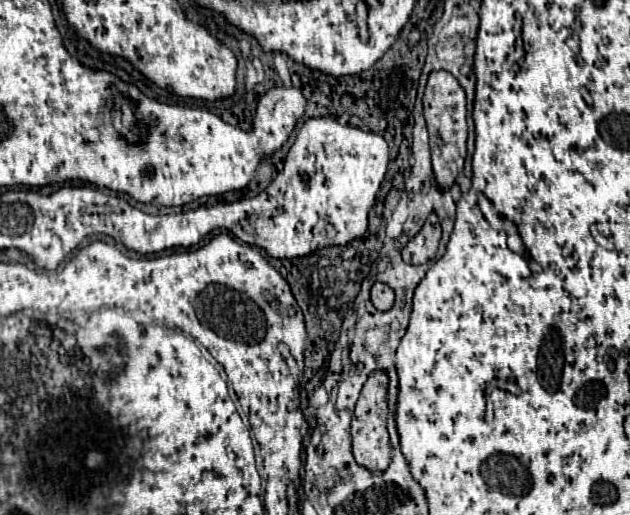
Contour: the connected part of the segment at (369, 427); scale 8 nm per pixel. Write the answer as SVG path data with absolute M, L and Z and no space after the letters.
M374 370L368 380L362 386L360 398L356 402L356 410L352 416L352 450L354 458L360 466L372 470L372 472L382 472L390 464L390 440L388 440L388 430L386 430L386 420L388 420L388 384L390 378L384 370Z

